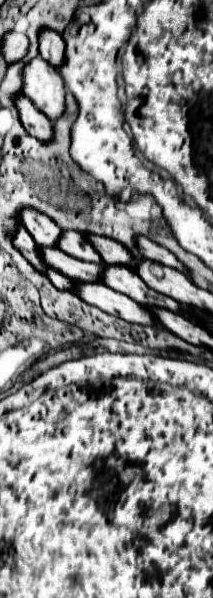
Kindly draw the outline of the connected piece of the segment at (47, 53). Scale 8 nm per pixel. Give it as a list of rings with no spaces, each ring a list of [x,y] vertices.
[[[45,30],[39,32],[39,56],[47,60],[51,66],[63,64],[63,52],[65,52],[65,42],[61,34]]]

